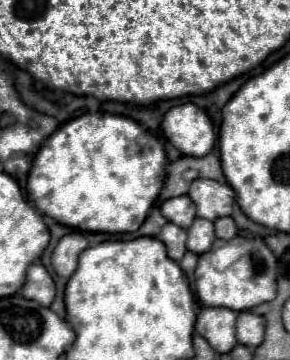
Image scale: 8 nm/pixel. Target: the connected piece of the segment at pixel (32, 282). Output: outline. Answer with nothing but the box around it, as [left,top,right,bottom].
[20,262,54,306]

